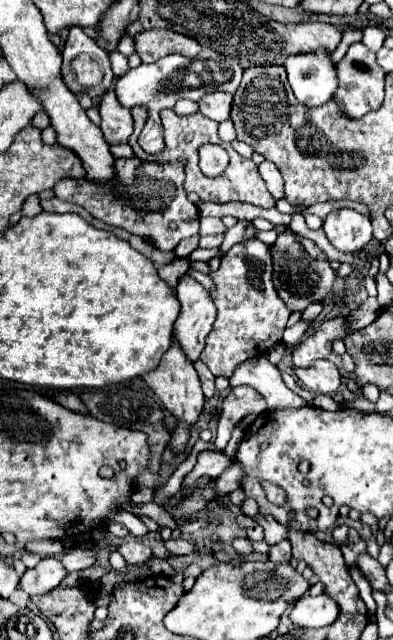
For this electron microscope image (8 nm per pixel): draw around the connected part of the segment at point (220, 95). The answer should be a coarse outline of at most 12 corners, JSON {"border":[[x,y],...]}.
{"border":[[213,91],[199,101],[199,111],[213,121],[227,121],[233,95]]}

